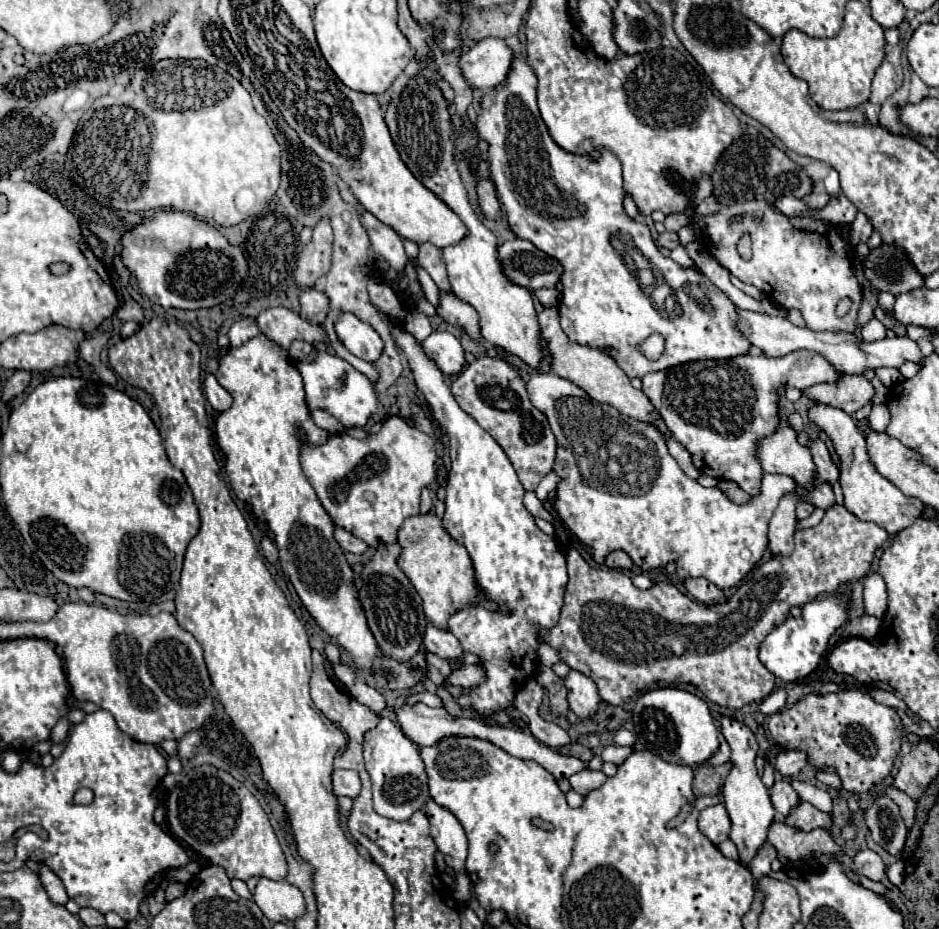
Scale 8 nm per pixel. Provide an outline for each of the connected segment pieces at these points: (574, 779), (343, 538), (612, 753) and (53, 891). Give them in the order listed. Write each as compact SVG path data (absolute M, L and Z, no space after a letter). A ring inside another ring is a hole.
M583 768L581 772L577 772L569 778L571 788L581 796L587 796L591 790L599 788L605 780L607 780L607 776L603 772L597 772L597 770L591 770L591 768Z
M335 526L335 540L341 544L341 548L345 552L353 552L353 554L359 554L359 552L365 552L367 550L367 544L361 542L357 536L353 536L351 532L347 532L345 528L341 526Z
M607 746L603 752L601 752L601 758L603 762L613 762L613 764L623 764L625 758L633 752L631 746Z
M39 864L39 876L41 876L41 882L45 886L45 890L49 892L49 896L53 898L53 902L57 904L65 904L69 898L67 898L67 892L65 892L65 886L63 882L57 878L57 874L47 866L47 864Z

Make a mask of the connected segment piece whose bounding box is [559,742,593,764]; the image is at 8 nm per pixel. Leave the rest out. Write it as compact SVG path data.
M571 742L571 744L563 746L563 748L559 748L559 752L561 752L561 754L567 754L567 756L575 756L575 758L583 760L585 764L593 758L593 752L591 752L587 746L579 744L579 742Z

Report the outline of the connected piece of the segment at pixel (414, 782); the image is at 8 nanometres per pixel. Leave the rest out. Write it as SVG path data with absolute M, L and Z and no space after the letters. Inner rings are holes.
M381 718L379 724L365 734L365 768L373 784L373 808L377 814L405 822L429 800L429 778L419 750L401 734L401 728L389 718Z

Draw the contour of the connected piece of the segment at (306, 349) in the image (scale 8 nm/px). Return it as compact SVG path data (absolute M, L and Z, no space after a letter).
M295 340L293 344L291 344L291 348L289 348L289 356L291 358L295 358L295 360L303 360L305 356L309 356L311 354L311 350L313 350L313 346L311 344L307 344L305 341Z

